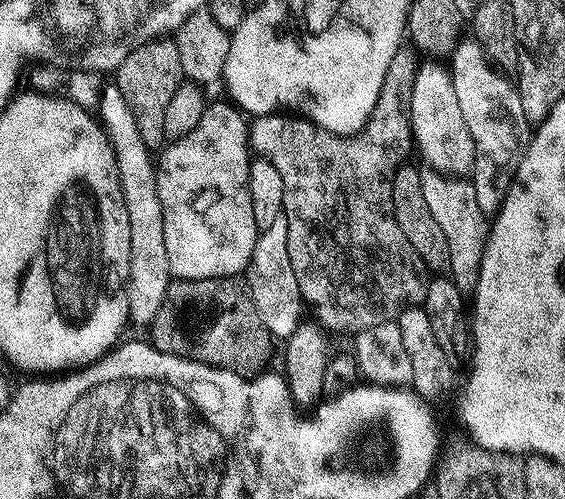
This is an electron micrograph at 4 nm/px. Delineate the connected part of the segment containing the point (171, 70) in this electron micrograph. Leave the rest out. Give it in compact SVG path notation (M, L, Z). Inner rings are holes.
M177 40L146 41L131 51L124 63L118 65L116 76L116 84L122 92L121 98L126 101L135 116L142 140L151 151L161 150L167 144L164 115L168 112L168 103L172 103L172 97L184 83Z

